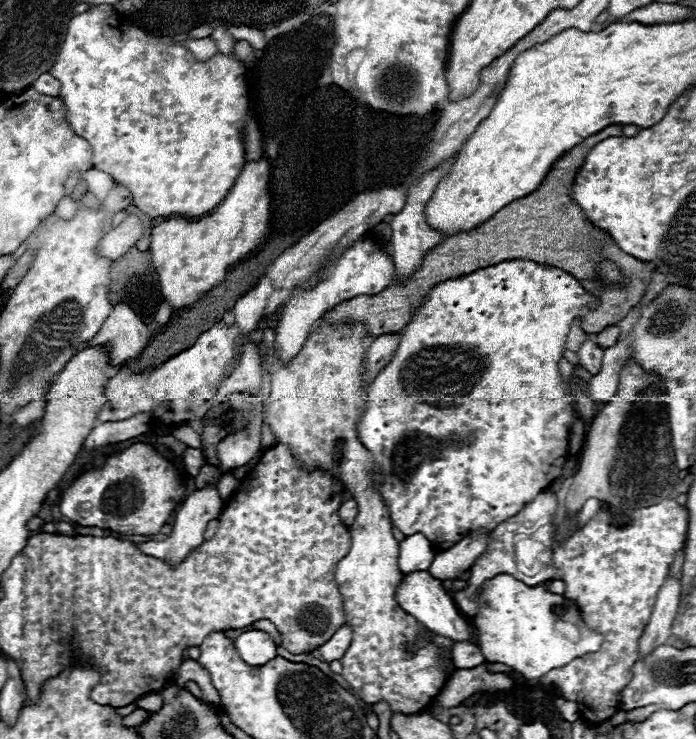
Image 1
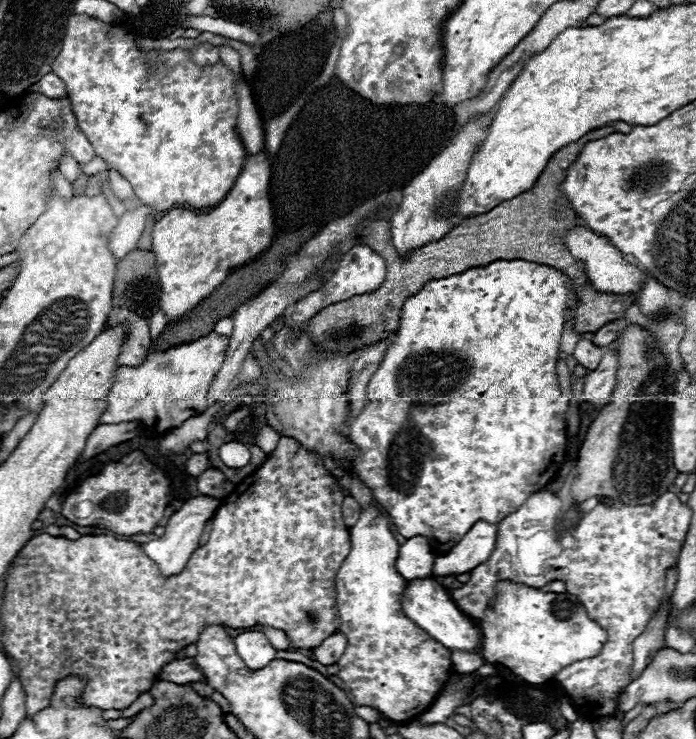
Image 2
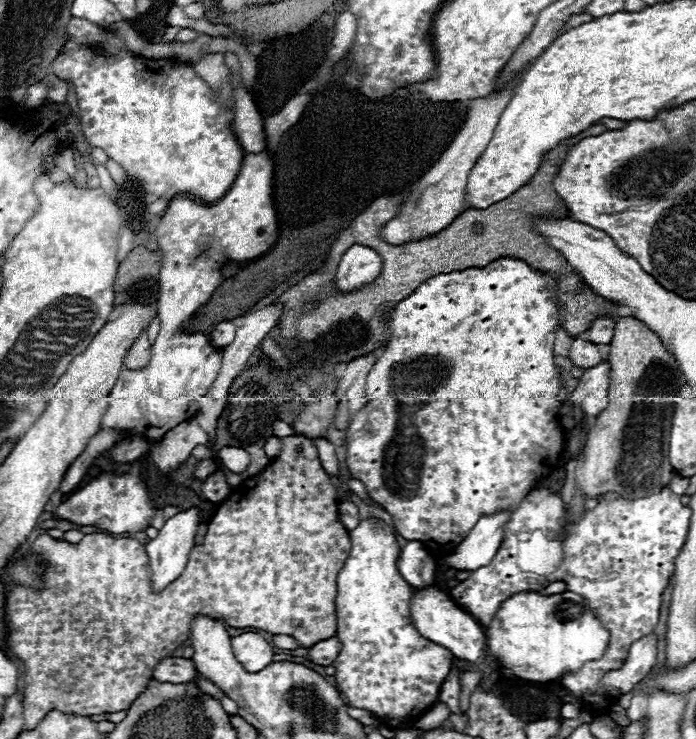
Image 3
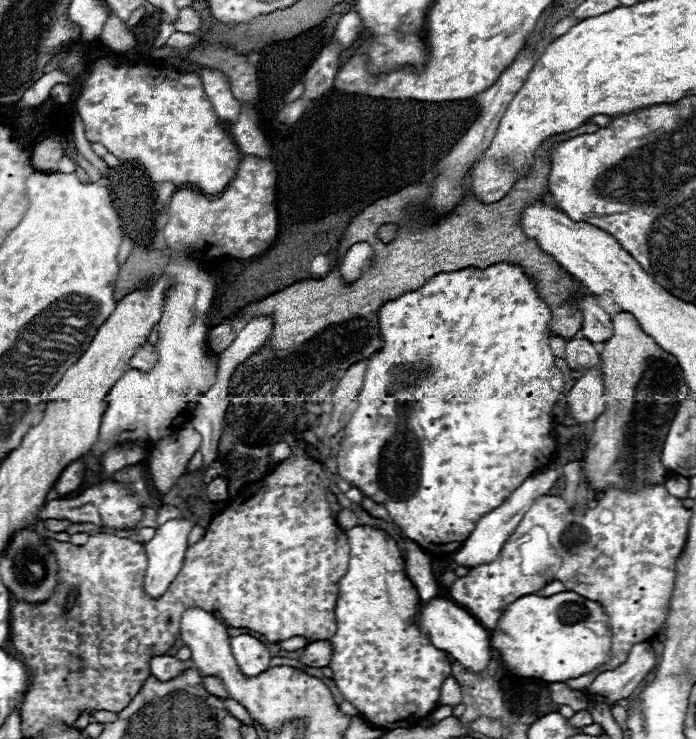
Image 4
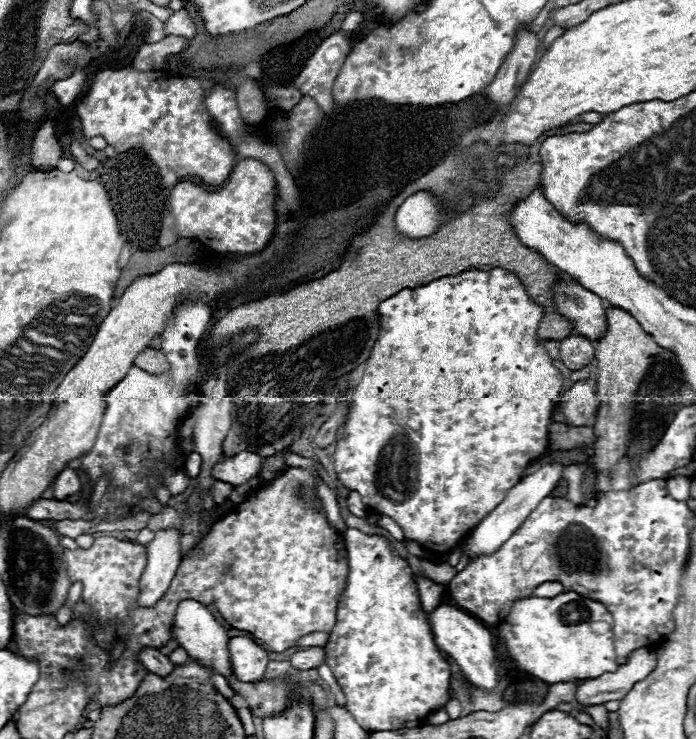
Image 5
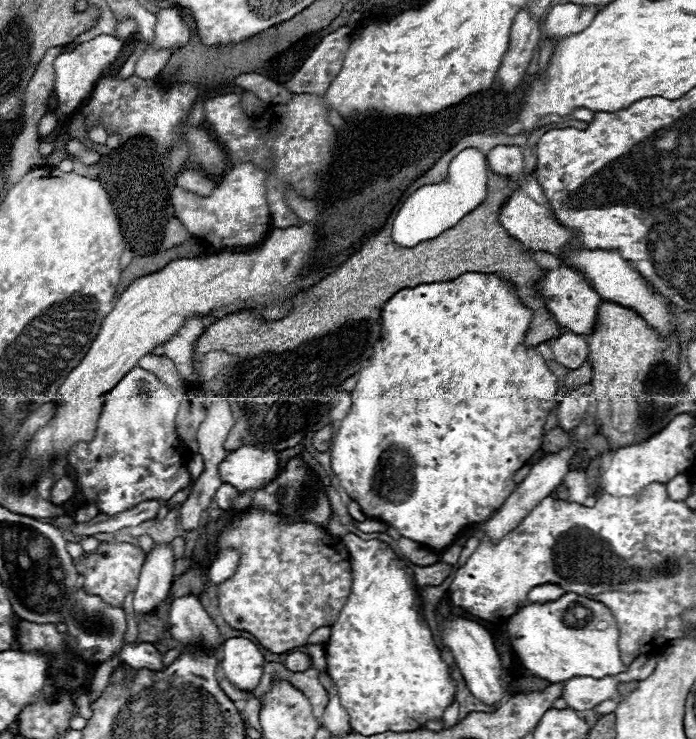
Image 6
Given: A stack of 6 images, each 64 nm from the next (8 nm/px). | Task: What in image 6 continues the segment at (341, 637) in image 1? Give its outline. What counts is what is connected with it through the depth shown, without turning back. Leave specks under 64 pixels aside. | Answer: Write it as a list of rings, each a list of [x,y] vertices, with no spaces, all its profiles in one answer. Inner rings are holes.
[[[292,652],[292,654],[286,656],[284,666],[286,666],[290,672],[304,672],[304,670],[308,670],[308,666],[310,666],[310,658],[308,658],[306,654],[302,654],[302,652]]]

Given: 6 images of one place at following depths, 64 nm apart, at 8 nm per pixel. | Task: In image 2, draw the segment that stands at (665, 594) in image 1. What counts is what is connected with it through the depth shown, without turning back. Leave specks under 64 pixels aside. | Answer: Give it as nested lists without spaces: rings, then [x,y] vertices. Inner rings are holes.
[[[668,610],[658,612],[656,618],[648,624],[646,632],[634,640],[634,664],[630,668],[630,682],[642,674],[642,670],[652,662],[654,654],[664,646],[664,630],[666,630]]]

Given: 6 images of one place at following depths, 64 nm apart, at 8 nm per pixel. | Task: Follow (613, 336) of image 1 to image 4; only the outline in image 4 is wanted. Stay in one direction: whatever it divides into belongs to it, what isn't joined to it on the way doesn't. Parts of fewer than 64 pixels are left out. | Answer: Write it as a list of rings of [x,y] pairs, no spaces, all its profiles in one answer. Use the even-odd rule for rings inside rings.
[[[584,294],[578,300],[578,308],[582,312],[582,336],[590,338],[590,342],[604,342],[612,336],[612,322],[610,322],[610,314],[606,314],[600,304],[598,298],[592,294]]]

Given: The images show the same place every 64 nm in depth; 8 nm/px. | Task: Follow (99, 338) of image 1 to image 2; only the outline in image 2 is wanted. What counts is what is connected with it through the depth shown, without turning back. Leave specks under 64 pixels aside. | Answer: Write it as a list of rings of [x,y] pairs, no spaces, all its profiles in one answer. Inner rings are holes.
[[[122,310],[114,320],[108,322],[108,326],[116,326],[118,322],[122,322],[126,318],[132,322],[132,332],[124,342],[124,348],[122,348],[122,352],[118,356],[118,364],[134,368],[134,366],[140,366],[142,362],[146,362],[146,356],[148,356],[148,350],[150,350],[152,342],[150,342],[148,322],[138,318],[138,316],[134,316],[128,310]]]

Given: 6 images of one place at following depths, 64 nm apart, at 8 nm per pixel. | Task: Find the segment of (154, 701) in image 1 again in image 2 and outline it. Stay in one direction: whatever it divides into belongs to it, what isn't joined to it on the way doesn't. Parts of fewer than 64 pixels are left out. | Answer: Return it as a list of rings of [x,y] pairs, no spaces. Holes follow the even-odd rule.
[[[148,693],[142,694],[136,699],[132,706],[122,712],[122,718],[131,717],[138,711],[150,707],[153,703],[154,700]]]

